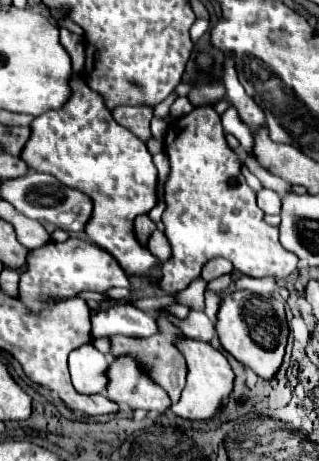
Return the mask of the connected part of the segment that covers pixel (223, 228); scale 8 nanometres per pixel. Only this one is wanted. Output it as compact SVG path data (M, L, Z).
M196 107L188 115L174 119L164 135L164 149L170 159L170 175L164 185L166 209L162 223L172 248L172 258L162 266L160 287L166 293L184 291L194 279L200 277L200 269L214 257L230 259L234 269L244 271L250 277L274 277L276 281L286 279L298 269L296 255L286 251L279 241L279 227L262 221L262 211L256 205L254 189L248 187L240 173L240 157L226 145L220 115L212 107Z

